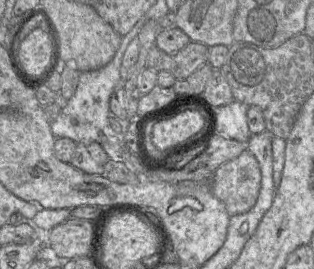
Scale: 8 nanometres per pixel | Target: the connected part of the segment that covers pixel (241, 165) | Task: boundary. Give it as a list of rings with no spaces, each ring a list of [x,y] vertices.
[[[248,150],[220,166],[212,177],[211,191],[224,204],[230,216],[252,209],[260,188],[260,166]]]

